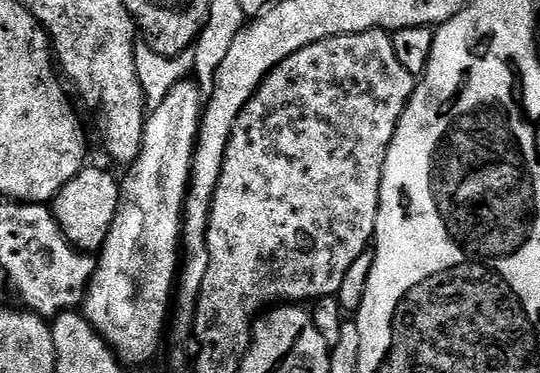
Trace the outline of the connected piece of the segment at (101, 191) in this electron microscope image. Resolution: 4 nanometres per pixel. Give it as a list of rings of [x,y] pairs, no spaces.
[[[84,166],[77,178],[69,178],[65,186],[56,194],[53,201],[53,211],[57,218],[57,226],[65,234],[65,238],[76,250],[95,254],[102,249],[109,238],[109,230],[113,226],[113,218],[117,214],[120,181],[115,180],[111,172],[103,168]]]

